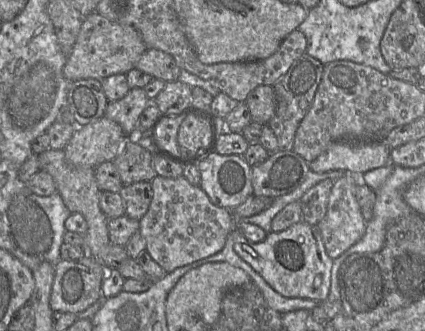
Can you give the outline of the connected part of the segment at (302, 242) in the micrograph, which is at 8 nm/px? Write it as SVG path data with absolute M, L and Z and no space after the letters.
M234 217L233 244L235 252L247 262L279 294L285 297L326 301L331 286L333 259L325 250L318 226L296 223L281 232L270 232L264 241L253 243L238 230L244 222Z

